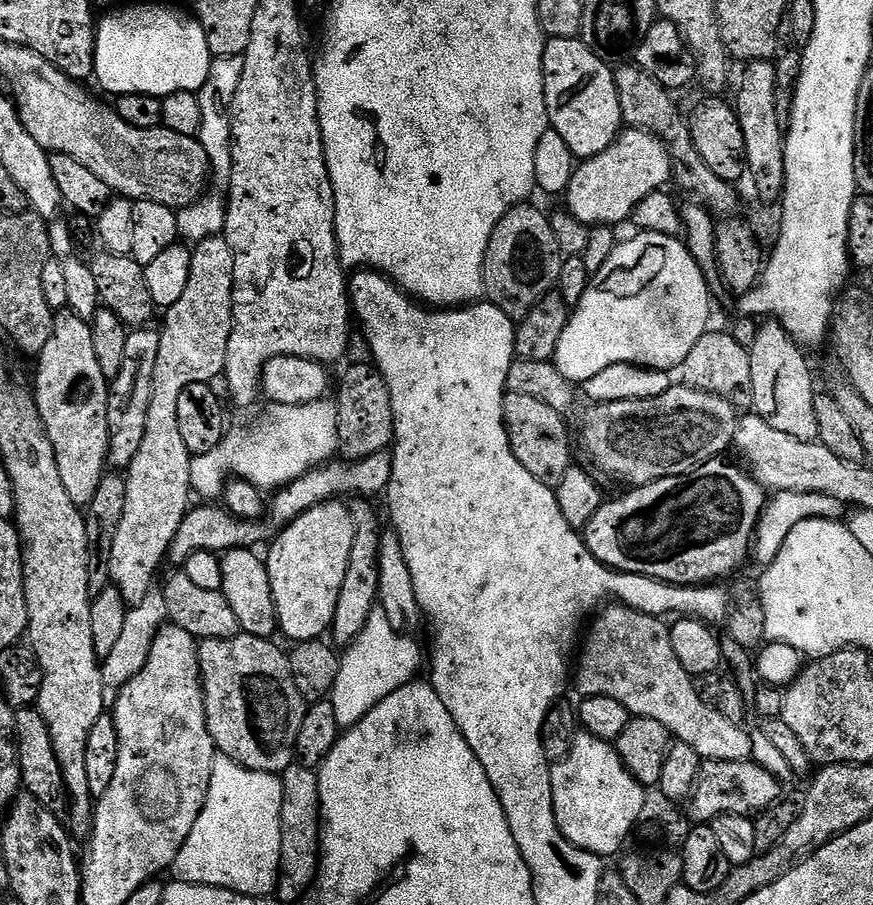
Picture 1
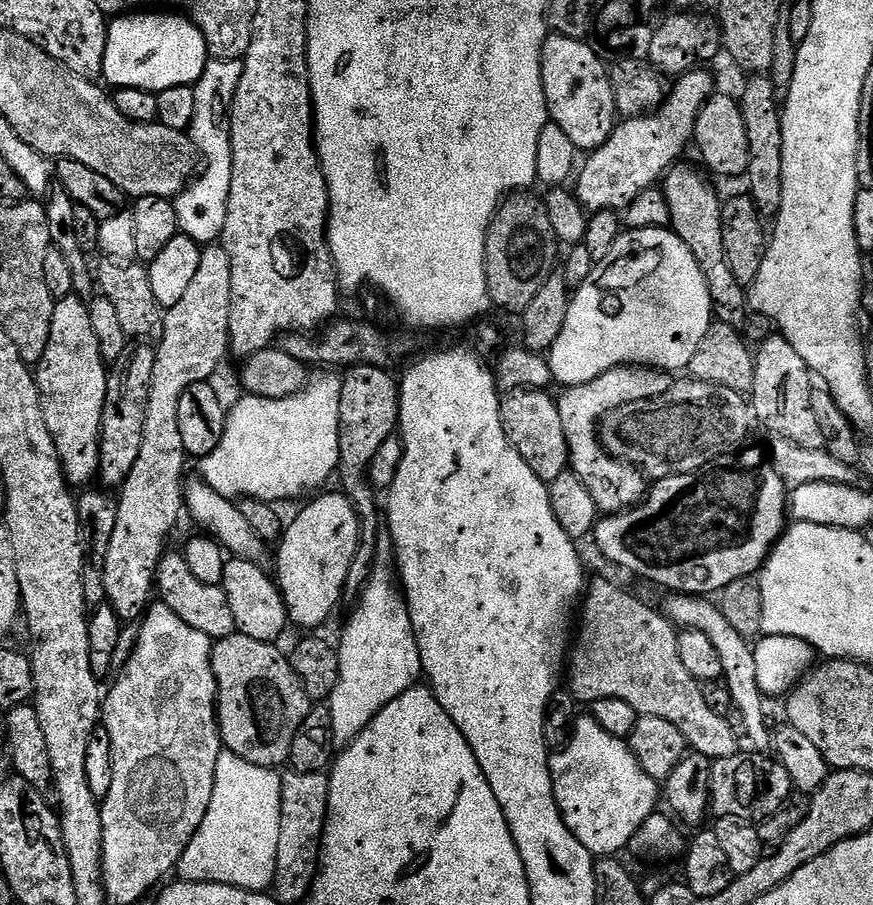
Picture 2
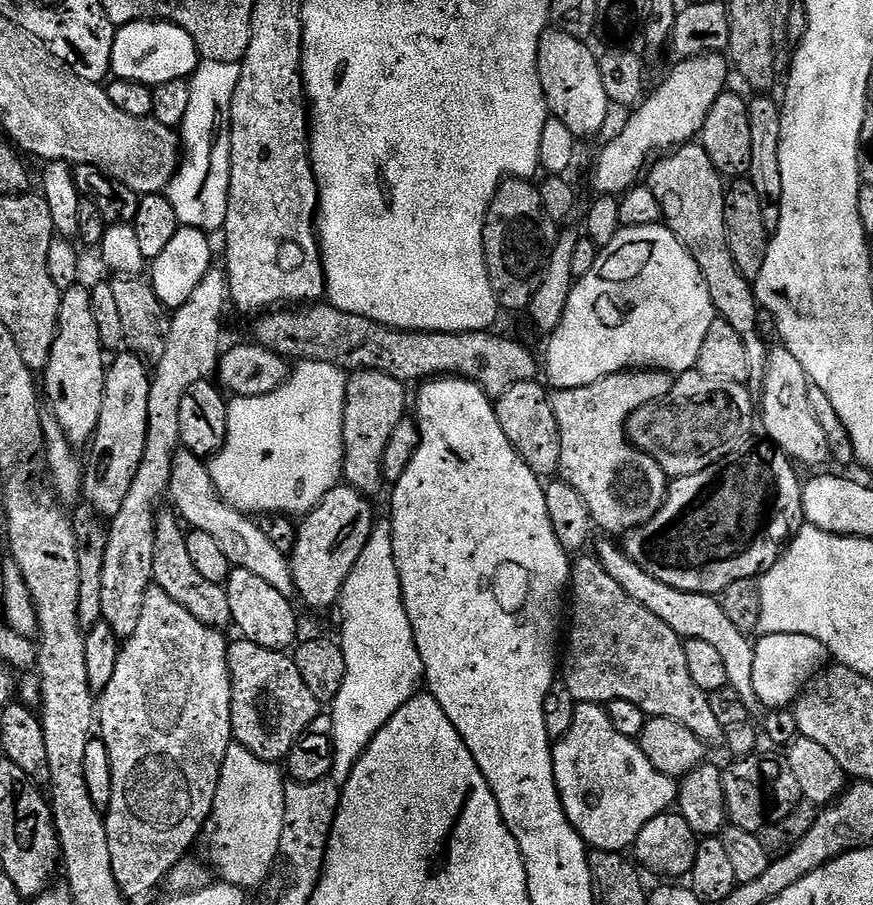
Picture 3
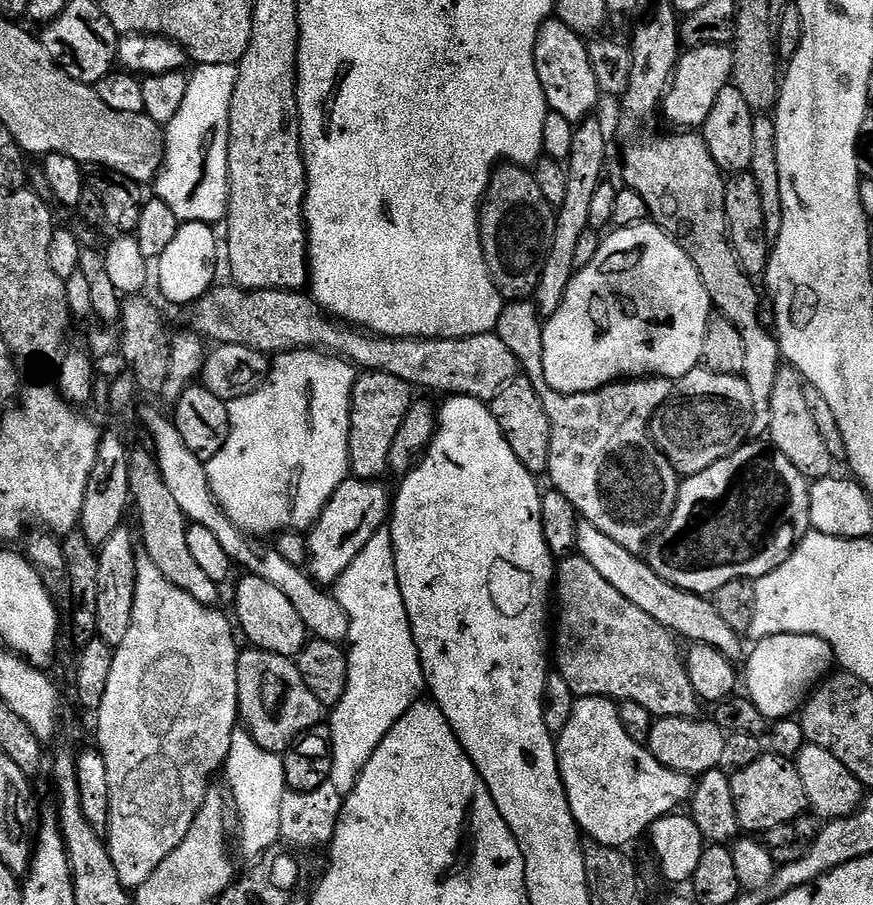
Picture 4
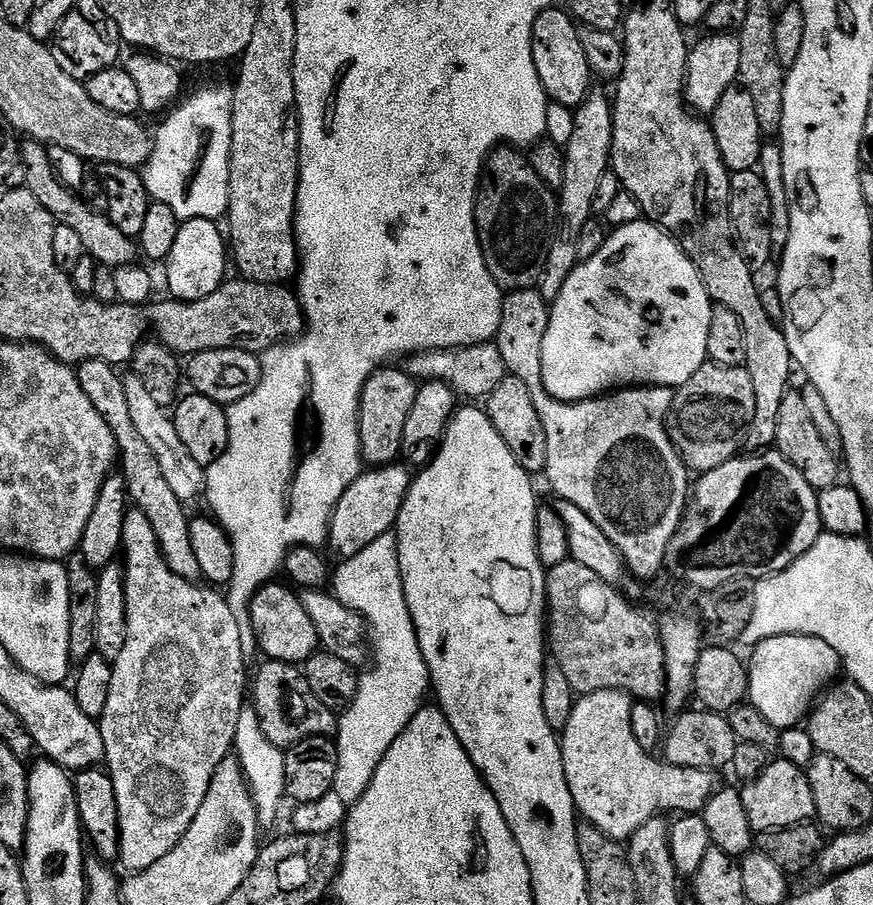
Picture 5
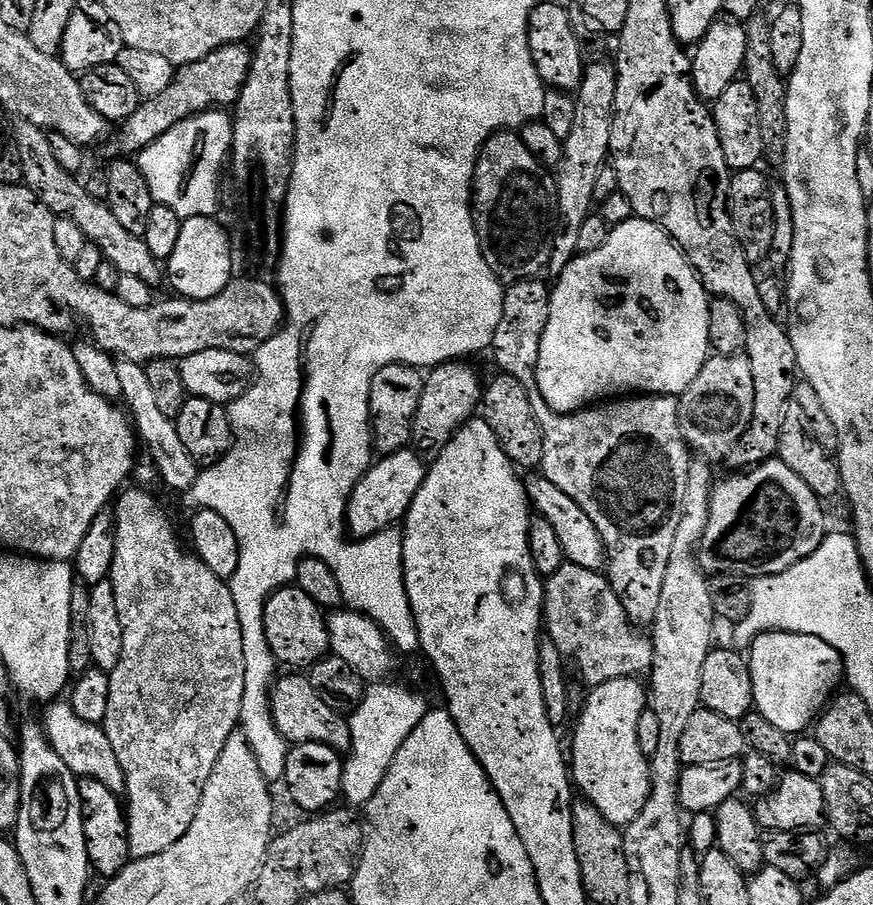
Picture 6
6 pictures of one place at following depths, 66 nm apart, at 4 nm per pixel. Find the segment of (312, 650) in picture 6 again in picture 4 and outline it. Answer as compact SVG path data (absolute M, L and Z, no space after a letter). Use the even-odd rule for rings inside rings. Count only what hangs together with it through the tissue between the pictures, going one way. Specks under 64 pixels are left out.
M251 574L241 575L240 585L236 588L236 616L239 631L251 647L260 648L270 654L278 654L295 658L305 648L310 639L308 627L302 622L298 610L294 610L294 602L278 590L278 586L270 586L262 578Z

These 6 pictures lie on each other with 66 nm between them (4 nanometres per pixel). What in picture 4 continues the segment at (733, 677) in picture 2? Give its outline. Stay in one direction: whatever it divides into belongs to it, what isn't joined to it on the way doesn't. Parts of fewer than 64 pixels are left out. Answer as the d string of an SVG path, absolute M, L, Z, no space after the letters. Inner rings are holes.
M581 519L576 552L586 558L586 562L590 562L590 566L594 566L594 570L598 570L598 574L602 574L602 578L606 578L606 582L610 582L610 586L618 590L618 594L630 598L634 606L640 607L645 614L650 614L654 622L662 622L662 626L666 626L677 637L685 636L692 644L714 646L734 662L739 661L740 655L740 659L745 655L746 647L744 648L743 642L740 641L743 640L741 633L726 624L709 597L687 592L666 582L661 576L654 574L647 559L618 546L618 542L614 542L614 538L609 538L607 534L602 534L602 530L594 526L594 522Z

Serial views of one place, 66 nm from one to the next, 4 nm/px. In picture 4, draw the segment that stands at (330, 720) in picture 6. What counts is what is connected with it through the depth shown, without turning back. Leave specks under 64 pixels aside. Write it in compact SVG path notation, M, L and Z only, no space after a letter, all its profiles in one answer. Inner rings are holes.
M254 647L241 651L238 658L238 702L239 719L252 733L254 742L262 750L277 754L287 752L301 736L319 729L320 719L326 716L324 705L310 694L306 682L302 682L295 659Z

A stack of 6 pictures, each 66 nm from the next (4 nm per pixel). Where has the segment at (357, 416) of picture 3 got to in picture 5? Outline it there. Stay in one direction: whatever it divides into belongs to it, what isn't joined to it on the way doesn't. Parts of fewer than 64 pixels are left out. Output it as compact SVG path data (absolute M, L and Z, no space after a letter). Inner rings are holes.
M381 366L372 373L360 395L360 453L364 456L365 465L383 466L400 460L402 430L406 427L406 418L416 401L417 387L418 381L400 366Z

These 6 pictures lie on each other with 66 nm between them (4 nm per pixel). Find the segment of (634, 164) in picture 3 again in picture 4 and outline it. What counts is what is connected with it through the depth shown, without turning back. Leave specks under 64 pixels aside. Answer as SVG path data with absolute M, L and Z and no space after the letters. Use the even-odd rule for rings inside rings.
M727 44L714 46L698 46L687 49L676 63L676 73L667 95L664 96L662 116L665 116L680 130L703 129L706 118L710 118L710 110L714 110L714 102L718 94L732 84L732 71L734 70L734 54Z

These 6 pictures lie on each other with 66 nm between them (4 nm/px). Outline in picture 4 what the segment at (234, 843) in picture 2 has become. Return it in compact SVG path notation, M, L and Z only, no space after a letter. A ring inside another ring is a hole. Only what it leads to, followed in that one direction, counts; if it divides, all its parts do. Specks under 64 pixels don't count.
M238 726L230 738L230 754L222 769L228 775L227 791L231 803L240 811L240 848L248 856L263 857L281 843L282 804L286 793L284 762L277 753L262 750L252 733Z

